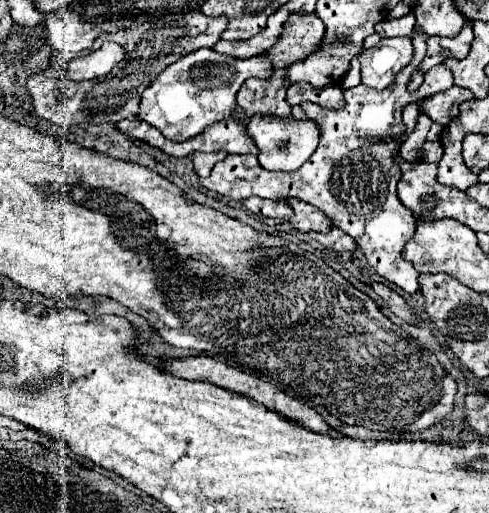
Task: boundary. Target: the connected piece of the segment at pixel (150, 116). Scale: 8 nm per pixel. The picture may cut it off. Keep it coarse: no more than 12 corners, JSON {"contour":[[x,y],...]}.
{"contour":[[199,48],[141,94],[139,118],[185,142],[229,118],[249,60]]}

